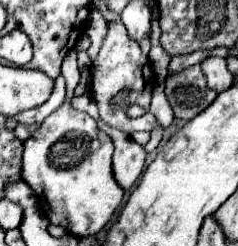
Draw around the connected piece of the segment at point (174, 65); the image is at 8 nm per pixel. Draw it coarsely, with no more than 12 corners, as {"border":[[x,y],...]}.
{"border":[[208,51],[172,57],[170,73],[184,71],[208,57]]}

